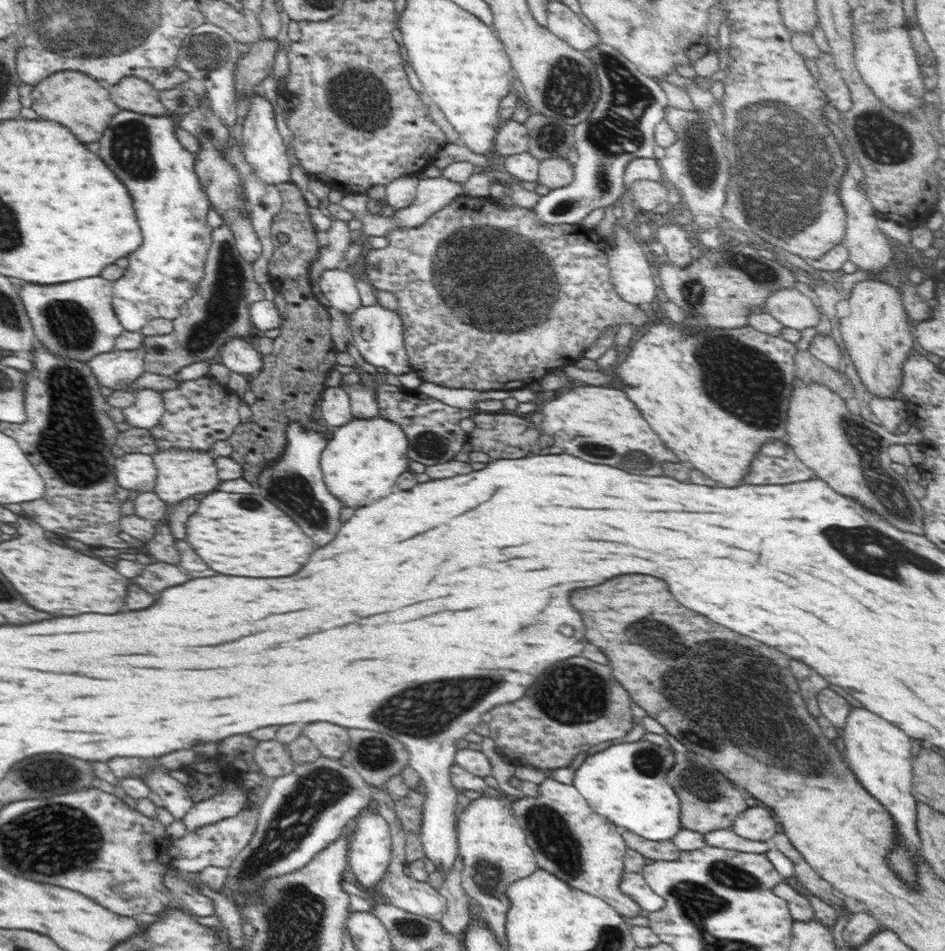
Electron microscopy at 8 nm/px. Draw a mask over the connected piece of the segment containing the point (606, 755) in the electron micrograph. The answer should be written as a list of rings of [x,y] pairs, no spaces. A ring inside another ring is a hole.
[[[645,739],[612,746],[584,760],[574,772],[573,785],[588,804],[616,826],[647,838],[648,840],[671,840],[680,826],[680,804],[674,790],[668,786],[667,774],[680,760],[670,748],[652,744]]]

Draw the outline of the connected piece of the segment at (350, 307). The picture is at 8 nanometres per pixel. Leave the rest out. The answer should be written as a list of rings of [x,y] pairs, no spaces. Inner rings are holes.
[[[346,268],[324,270],[318,285],[330,306],[347,317],[362,308],[356,279]]]

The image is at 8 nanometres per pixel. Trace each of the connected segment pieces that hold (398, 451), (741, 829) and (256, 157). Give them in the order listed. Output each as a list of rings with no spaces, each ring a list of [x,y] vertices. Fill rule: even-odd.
[[[380,416],[370,420],[353,419],[352,422],[333,429],[332,438],[321,453],[324,483],[343,506],[358,508],[370,504],[386,496],[390,488],[396,486],[397,478],[409,470],[408,448],[408,437],[396,422]]]
[[[748,807],[736,816],[731,829],[742,838],[770,843],[776,834],[776,818],[766,808]]]
[[[251,95],[248,113],[245,117],[245,122],[242,124],[241,144],[246,162],[250,164],[252,170],[263,182],[278,186],[281,183],[291,181],[290,163],[288,163],[288,155],[286,155],[286,146],[276,127],[274,108],[268,98],[260,95]]]

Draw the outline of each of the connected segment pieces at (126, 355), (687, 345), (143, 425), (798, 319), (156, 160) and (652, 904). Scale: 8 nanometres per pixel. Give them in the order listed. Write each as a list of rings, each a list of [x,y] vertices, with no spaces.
[[[145,346],[137,350],[118,350],[98,354],[87,362],[100,386],[113,391],[127,391],[145,372],[143,354]]]
[[[671,322],[669,324],[659,324],[658,326],[647,327],[644,335],[636,342],[628,352],[628,356],[624,358],[624,362],[620,362],[620,366],[615,366],[620,376],[620,380],[628,386],[624,388],[624,392],[630,396],[630,400],[640,408],[640,412],[644,414],[644,418],[648,420],[648,424],[654,428],[654,432],[664,440],[664,444],[670,448],[670,451],[679,458],[679,461],[689,465],[691,468],[699,470],[704,476],[712,478],[724,488],[736,488],[744,482],[744,476],[750,474],[750,464],[752,460],[761,452],[761,447],[770,440],[785,440],[788,434],[786,431],[786,421],[790,409],[790,400],[796,385],[796,367],[794,364],[794,355],[798,352],[795,343],[788,342],[780,337],[760,332],[750,325],[742,326],[742,328],[734,328],[734,330],[722,330],[721,328],[712,328],[712,330],[703,330],[698,334],[689,334],[685,332],[679,323]]]
[[[144,388],[134,394],[136,403],[129,408],[122,409],[125,422],[141,429],[151,429],[157,426],[165,410],[161,392]]]
[[[782,288],[766,299],[765,310],[785,327],[801,331],[820,322],[819,308],[794,288]]]
[[[121,109],[104,130],[98,150],[102,160],[106,160],[110,168],[114,168],[114,174],[130,190],[138,224],[144,232],[144,244],[138,248],[138,252],[134,252],[134,256],[128,256],[130,264],[124,276],[112,282],[112,308],[124,330],[130,332],[140,333],[154,318],[173,321],[180,315],[180,307],[196,294],[197,284],[204,276],[206,255],[212,244],[213,228],[206,221],[211,204],[194,171],[194,154],[184,149],[176,137],[177,127],[176,118],[170,114],[150,116]]]
[[[624,872],[619,888],[626,898],[634,900],[642,910],[652,913],[665,908],[666,902],[650,889],[640,873]]]

